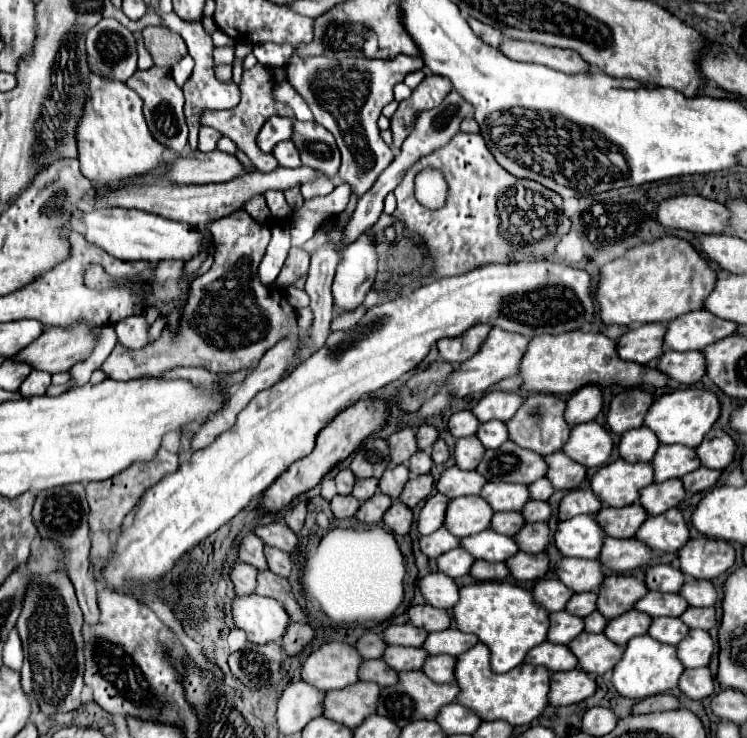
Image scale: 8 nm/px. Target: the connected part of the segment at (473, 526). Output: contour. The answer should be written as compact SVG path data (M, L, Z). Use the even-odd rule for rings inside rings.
M465 496L449 502L445 514L445 526L457 538L473 536L491 528L493 508L481 496Z

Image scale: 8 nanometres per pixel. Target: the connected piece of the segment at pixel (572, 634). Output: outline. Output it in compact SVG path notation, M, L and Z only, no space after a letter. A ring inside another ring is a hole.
M565 610L549 614L549 620L551 620L551 626L549 626L547 640L553 644L569 644L585 630L583 618L577 618L575 614L569 614Z

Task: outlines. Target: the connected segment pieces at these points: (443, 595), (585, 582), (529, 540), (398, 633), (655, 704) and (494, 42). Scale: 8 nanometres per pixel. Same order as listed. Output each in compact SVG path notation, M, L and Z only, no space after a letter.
M443 572L427 574L425 578L419 580L419 588L421 588L421 594L425 596L425 600L435 608L451 610L459 600L459 588L457 588L455 580Z
M563 558L557 562L557 576L563 584L567 584L575 592L591 592L597 590L603 580L603 566L599 560L583 560L583 558Z
M537 522L537 524L525 524L517 536L515 542L519 546L519 550L529 552L529 554L537 554L537 552L545 552L547 546L551 544L551 530L545 522Z
M393 624L385 630L385 642L387 644L397 644L397 646L415 646L421 648L423 642L427 640L429 632L421 630L411 624Z
M657 694L653 698L645 698L645 702L639 702L633 706L635 714L647 714L647 712L661 712L661 710L675 710L679 708L679 698L673 694Z
M469 18L467 20L469 22L469 26L471 26L471 30L483 40L483 42L487 42L489 46L499 46L501 44L501 40L503 40L503 34L497 30L497 28L493 28L493 26L487 26L487 24L483 24L483 22L479 22L479 20L475 20L475 18Z

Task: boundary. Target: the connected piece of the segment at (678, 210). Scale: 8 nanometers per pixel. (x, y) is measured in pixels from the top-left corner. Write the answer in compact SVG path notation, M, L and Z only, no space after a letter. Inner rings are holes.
M699 194L667 198L657 206L657 222L695 234L725 234L729 212L723 204Z

